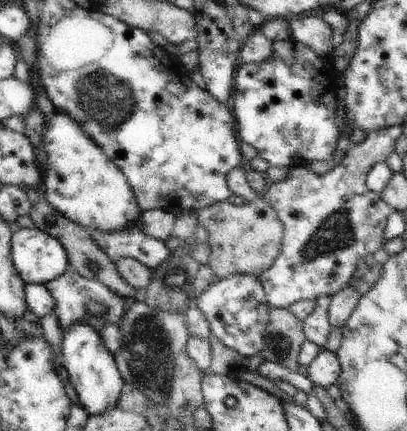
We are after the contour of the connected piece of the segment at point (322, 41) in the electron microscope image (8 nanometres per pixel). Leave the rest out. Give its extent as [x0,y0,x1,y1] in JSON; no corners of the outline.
[289,16,335,55]

